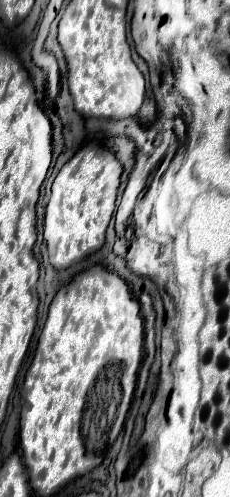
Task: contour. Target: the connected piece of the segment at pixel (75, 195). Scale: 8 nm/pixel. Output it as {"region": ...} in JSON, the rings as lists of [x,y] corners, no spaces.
{"region":[[[86,143],[60,169],[52,183],[44,219],[44,241],[54,269],[66,269],[104,245],[104,233],[114,213],[122,171],[116,153],[100,143]]]}

